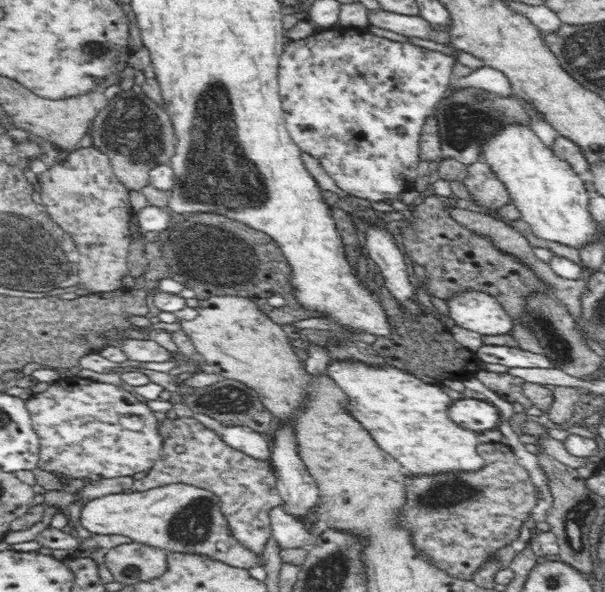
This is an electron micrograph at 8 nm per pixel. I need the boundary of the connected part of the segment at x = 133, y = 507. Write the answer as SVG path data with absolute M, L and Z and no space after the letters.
M171 484L171 485L164 485L163 487L158 487L155 489L150 489L149 491L146 491L146 492L134 492L130 494L128 493L111 494L102 498L91 500L90 502L86 503L84 507L82 507L82 513L80 513L79 520L80 520L80 525L82 525L84 529L88 530L88 532L91 532L92 534L111 535L111 536L122 535L122 536L129 537L132 540L132 542L148 545L157 549L166 550L168 553L180 552L180 553L189 553L194 555L204 555L204 556L208 556L210 559L213 559L214 561L221 561L226 565L232 565L234 567L247 569L247 570L249 570L251 567L256 567L258 565L263 567L264 559L262 557L259 557L259 555L252 553L250 550L244 548L244 546L239 545L238 541L234 540L234 536L232 536L232 533L230 532L230 528L228 528L226 518L224 517L224 514L222 514L221 505L222 505L222 502L219 501L218 496L214 495L214 492L210 492L202 488L196 488L192 485Z

